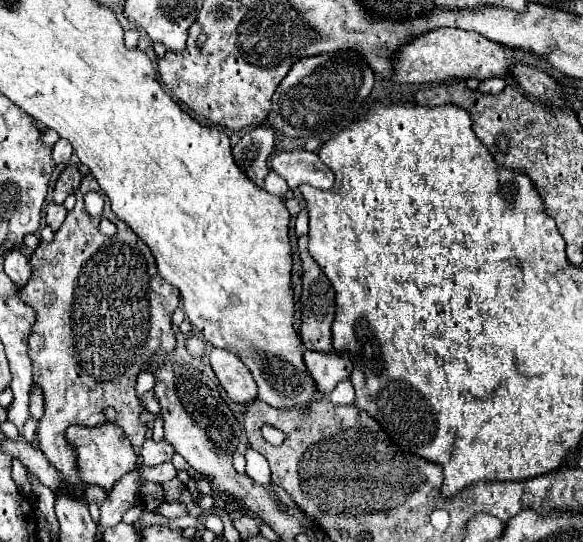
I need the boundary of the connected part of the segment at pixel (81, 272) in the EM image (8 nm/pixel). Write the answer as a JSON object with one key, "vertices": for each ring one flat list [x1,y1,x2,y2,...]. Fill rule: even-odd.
{"vertices":[[87,174,75,192,77,204,67,214,61,228,55,232,55,238,51,242,41,242,33,252,31,256,31,266,35,268,33,276,27,282,27,286,19,292,21,300,37,310,37,322,29,338,33,382,41,386,45,394,45,414,39,420,37,440,47,460,57,470,61,470,63,478,67,478,67,482,71,484,79,484,79,476,75,470,75,450,71,450,71,444,65,438,65,430,71,424,85,427,98,426,98,423,103,423,105,420,103,416,105,406,111,406,119,412,117,424,123,428,127,438,131,438,131,444,139,454,145,442,147,426,139,422,139,414,143,412,143,408,133,390,135,378,139,372,145,370,145,366,155,354,167,356,173,352,175,334,171,330,171,314,179,304,177,302,179,290,175,290,175,286,171,286,159,276,151,250,135,232,131,232,131,228,125,222,121,222,113,214,107,198,105,198,103,216,99,216,99,220,85,212,83,196,91,190,99,192,105,198,93,174],[101,218,107,218,117,226,117,234,113,238,107,238,99,232],[131,300,169,300,171,306,133,306,129,304]]}

